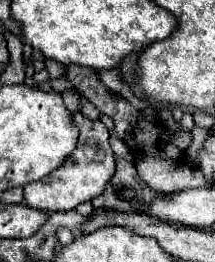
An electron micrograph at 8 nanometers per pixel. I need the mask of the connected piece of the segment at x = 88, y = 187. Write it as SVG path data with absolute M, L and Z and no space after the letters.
M73 112L73 124L79 128L79 142L73 154L65 158L59 170L53 170L45 178L25 186L27 206L43 212L73 210L81 202L91 202L93 198L97 198L97 194L103 194L105 186L109 184L109 178L113 178L115 154L109 148L109 130L105 128L105 124L101 120L85 118L81 112Z

